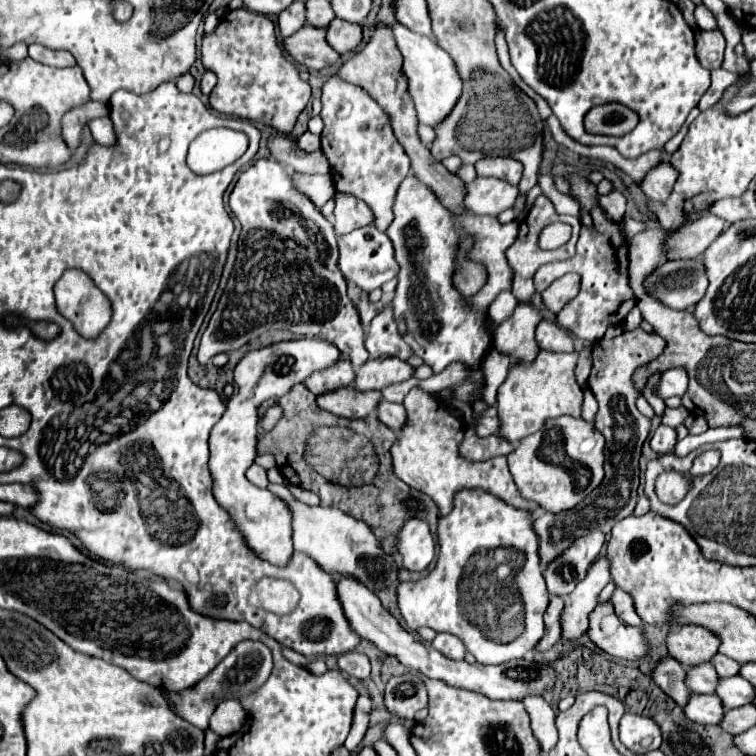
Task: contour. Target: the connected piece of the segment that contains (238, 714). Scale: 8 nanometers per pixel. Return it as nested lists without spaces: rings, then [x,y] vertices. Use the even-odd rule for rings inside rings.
[[[222,701],[214,715],[210,717],[210,729],[214,729],[218,735],[232,735],[244,727],[246,713],[240,701]]]

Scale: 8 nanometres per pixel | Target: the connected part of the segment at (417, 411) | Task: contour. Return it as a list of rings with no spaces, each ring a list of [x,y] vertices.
[[[414,387],[404,399],[404,407],[408,411],[408,425],[402,429],[402,437],[390,449],[394,459],[394,473],[404,483],[430,495],[436,501],[440,515],[446,517],[452,511],[452,501],[458,491],[476,487],[500,497],[516,509],[532,513],[540,509],[540,505],[536,505],[534,501],[520,497],[520,491],[516,489],[512,475],[508,471],[506,457],[494,457],[490,459],[490,463],[474,463],[460,457],[458,445],[464,439],[464,423],[454,413],[450,413],[446,405],[436,401],[428,391]]]

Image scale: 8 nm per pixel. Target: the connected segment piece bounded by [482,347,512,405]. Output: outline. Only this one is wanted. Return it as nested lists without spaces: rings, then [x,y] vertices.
[[[490,347],[488,355],[484,355],[482,359],[482,371],[486,373],[486,389],[484,389],[484,401],[488,405],[496,403],[496,391],[498,385],[504,383],[504,377],[508,373],[512,365],[512,359],[500,351],[496,351],[496,347]]]

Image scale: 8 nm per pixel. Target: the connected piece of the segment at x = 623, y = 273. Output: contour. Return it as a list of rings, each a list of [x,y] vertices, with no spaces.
[[[574,173],[566,175],[566,181],[570,183],[570,195],[580,203],[582,231],[580,231],[576,255],[566,261],[556,261],[540,267],[534,275],[534,286],[537,293],[542,293],[552,282],[560,278],[558,273],[564,271],[578,273],[582,277],[580,293],[562,307],[562,311],[556,315],[556,321],[568,333],[584,341],[600,341],[606,329],[610,325],[620,325],[636,305],[636,297],[628,283],[628,241],[620,225],[610,221],[602,211],[594,183]]]

